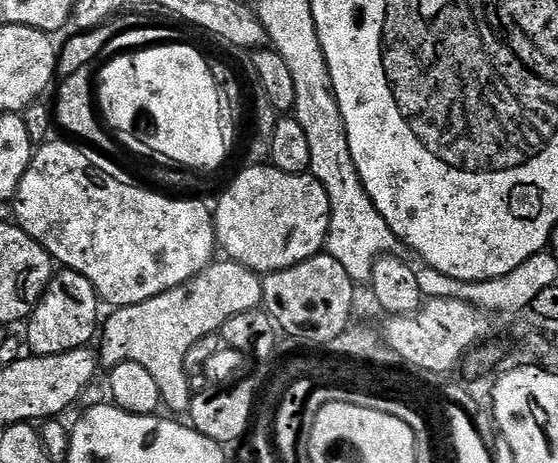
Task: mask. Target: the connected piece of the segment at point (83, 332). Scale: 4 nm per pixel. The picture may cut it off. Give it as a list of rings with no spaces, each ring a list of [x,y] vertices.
[[[58,268],[45,288],[45,294],[33,307],[33,313],[27,319],[28,352],[39,357],[46,357],[66,353],[72,349],[86,348],[92,337],[94,340],[99,329],[97,305],[99,306],[97,292],[93,290],[92,283],[86,277],[79,275],[73,269]]]

